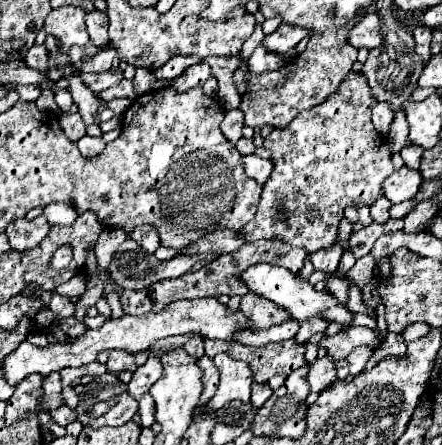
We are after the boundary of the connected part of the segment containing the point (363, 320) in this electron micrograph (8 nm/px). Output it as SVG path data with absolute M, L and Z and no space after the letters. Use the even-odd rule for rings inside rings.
M356 313L354 321L351 326L366 326L375 331L377 336L379 336L381 339L384 339L387 332L380 331L377 326L377 320L374 317L371 317L367 314L363 313Z

